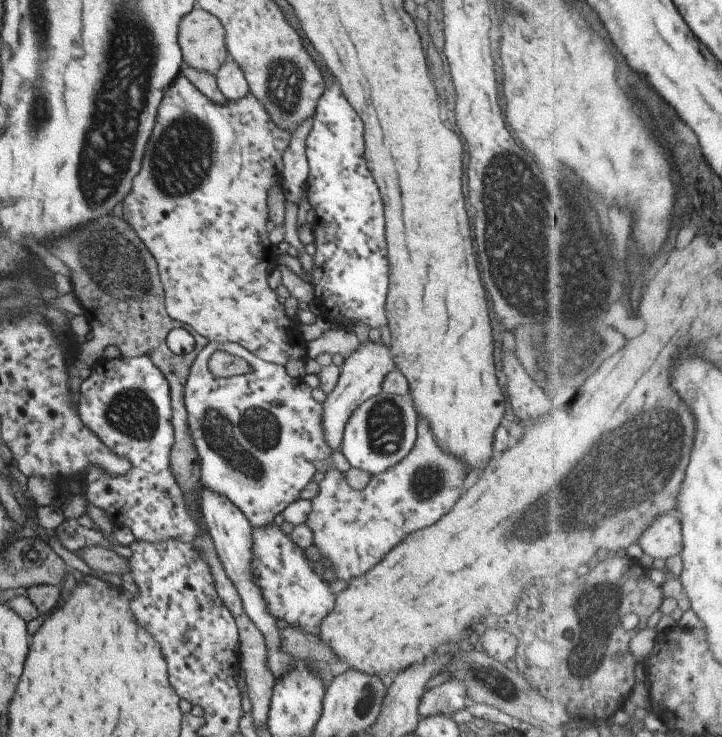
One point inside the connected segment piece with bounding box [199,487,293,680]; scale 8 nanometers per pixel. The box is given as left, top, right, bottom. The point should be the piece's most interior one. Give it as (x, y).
(230, 530)

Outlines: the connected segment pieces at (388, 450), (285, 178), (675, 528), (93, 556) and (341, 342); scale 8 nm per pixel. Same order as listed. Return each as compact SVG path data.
M380 391L365 400L349 416L343 430L341 451L351 468L358 468L372 475L380 474L400 462L416 442L416 412L410 398Z
M314 115L300 121L291 135L291 143L283 152L284 168L281 172L282 191L286 200L295 202L301 197L302 188L309 175L309 162L306 156L306 141L314 123Z
M678 513L661 516L644 532L639 544L655 559L670 560L672 556L682 555L685 549L685 532L681 516Z
M112 545L109 548L100 546L84 547L77 554L94 572L108 572L108 574L126 574L131 572L129 560L118 555Z
M328 329L320 338L307 342L306 359L314 359L318 354L340 354L347 359L359 344L360 341L352 329Z

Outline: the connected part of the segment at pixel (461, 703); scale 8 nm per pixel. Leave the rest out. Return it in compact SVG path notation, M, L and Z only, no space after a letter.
M454 679L448 680L423 694L418 709L419 718L438 713L451 717L453 712L466 708L468 703L465 685Z

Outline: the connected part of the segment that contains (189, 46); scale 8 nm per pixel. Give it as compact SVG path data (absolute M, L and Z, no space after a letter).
M202 7L194 8L180 22L180 46L183 62L197 71L215 75L230 59L225 45L225 28Z

